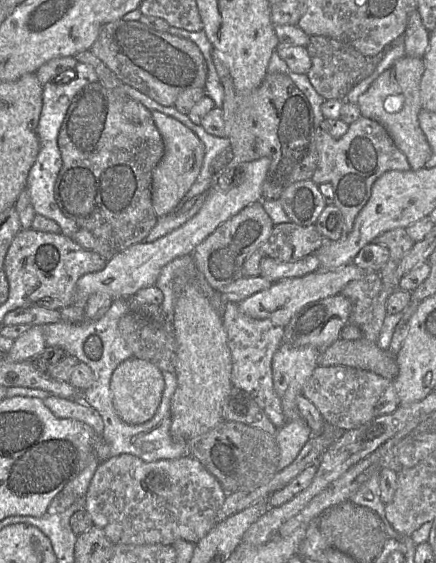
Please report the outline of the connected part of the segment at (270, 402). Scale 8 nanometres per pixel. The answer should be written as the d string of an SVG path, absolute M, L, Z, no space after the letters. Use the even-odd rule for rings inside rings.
M226 301L222 312L223 325L231 352L231 382L247 392L265 412L277 429L285 425L280 398L273 387L272 357L282 343L283 328L269 319L254 319L243 314L238 303Z

